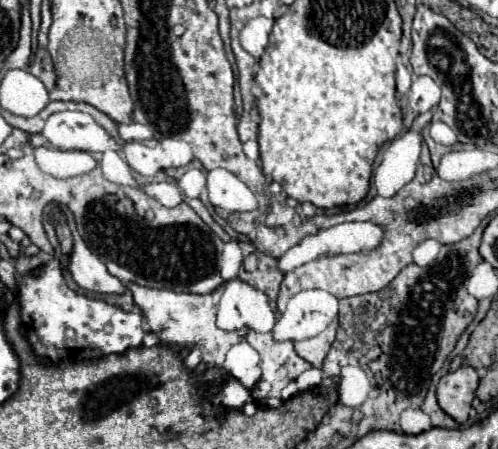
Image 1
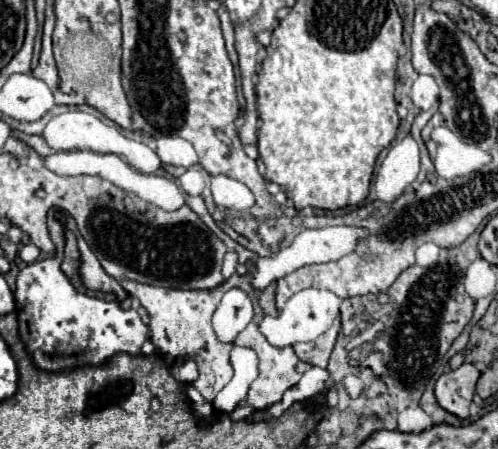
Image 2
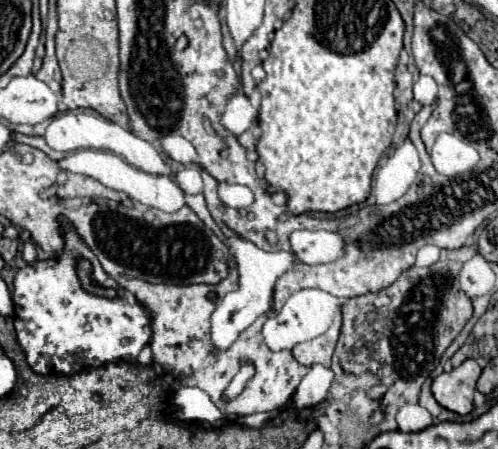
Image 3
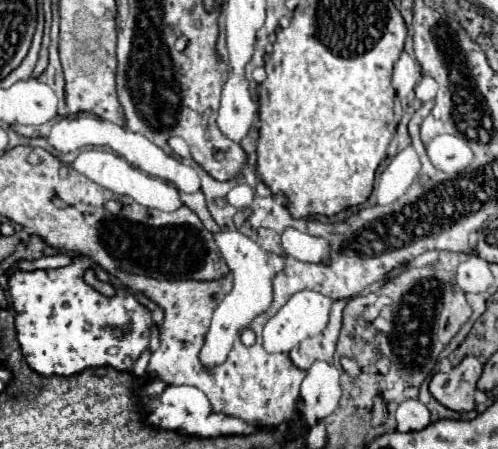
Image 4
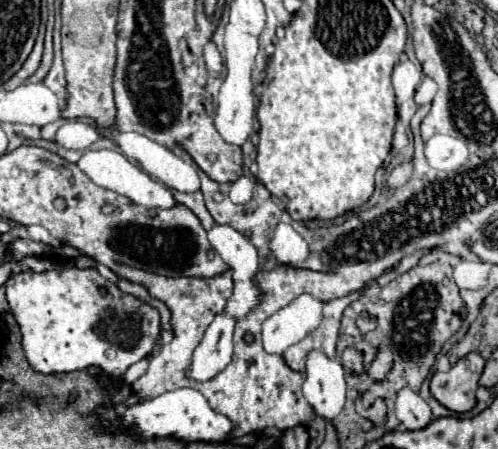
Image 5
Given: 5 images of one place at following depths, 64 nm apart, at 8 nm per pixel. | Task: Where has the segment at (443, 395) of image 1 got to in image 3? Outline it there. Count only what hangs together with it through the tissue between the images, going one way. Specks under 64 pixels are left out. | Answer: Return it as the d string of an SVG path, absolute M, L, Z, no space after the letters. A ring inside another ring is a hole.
M466 360L450 372L442 372L432 382L434 398L446 408L460 416L472 412L472 396L476 390L476 380L480 378L482 368L476 360Z

